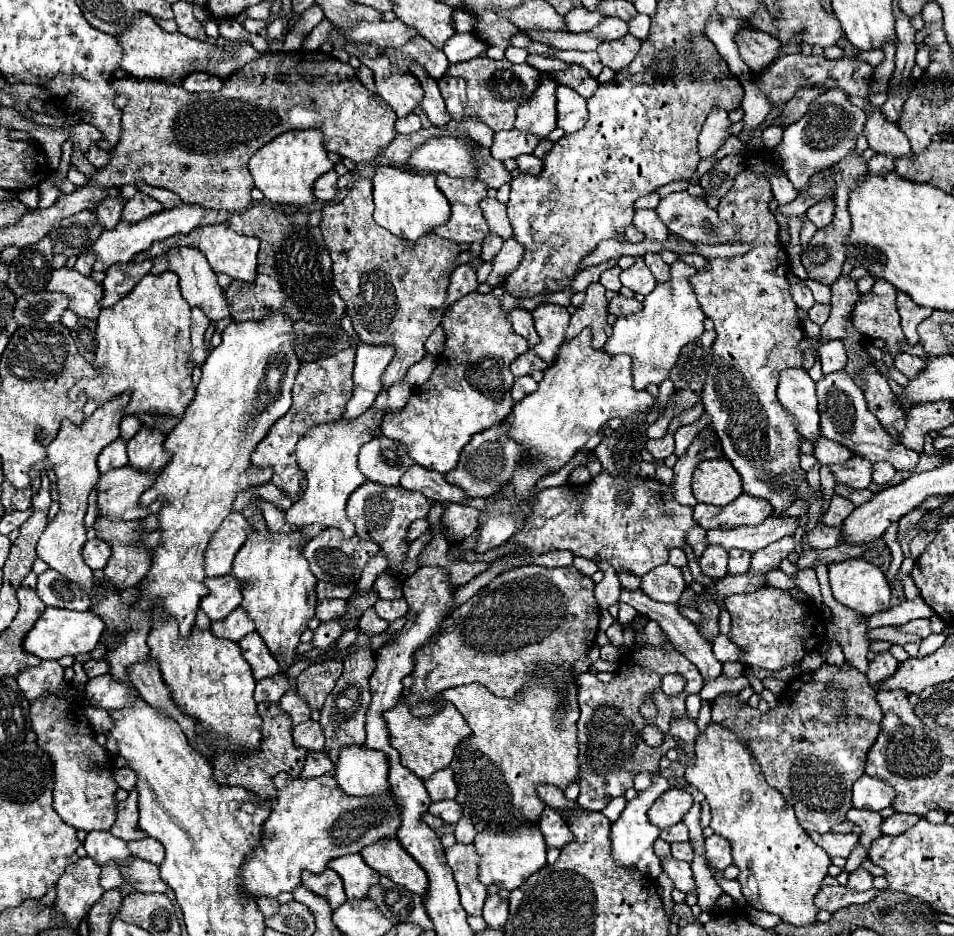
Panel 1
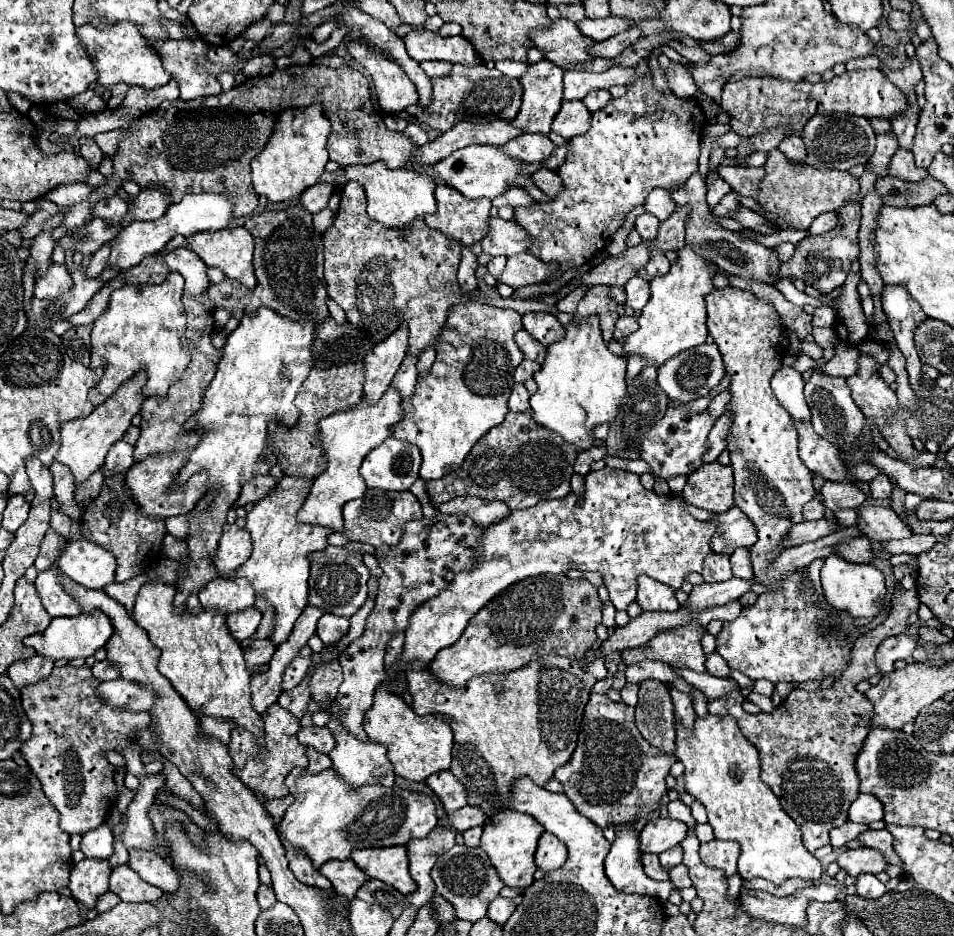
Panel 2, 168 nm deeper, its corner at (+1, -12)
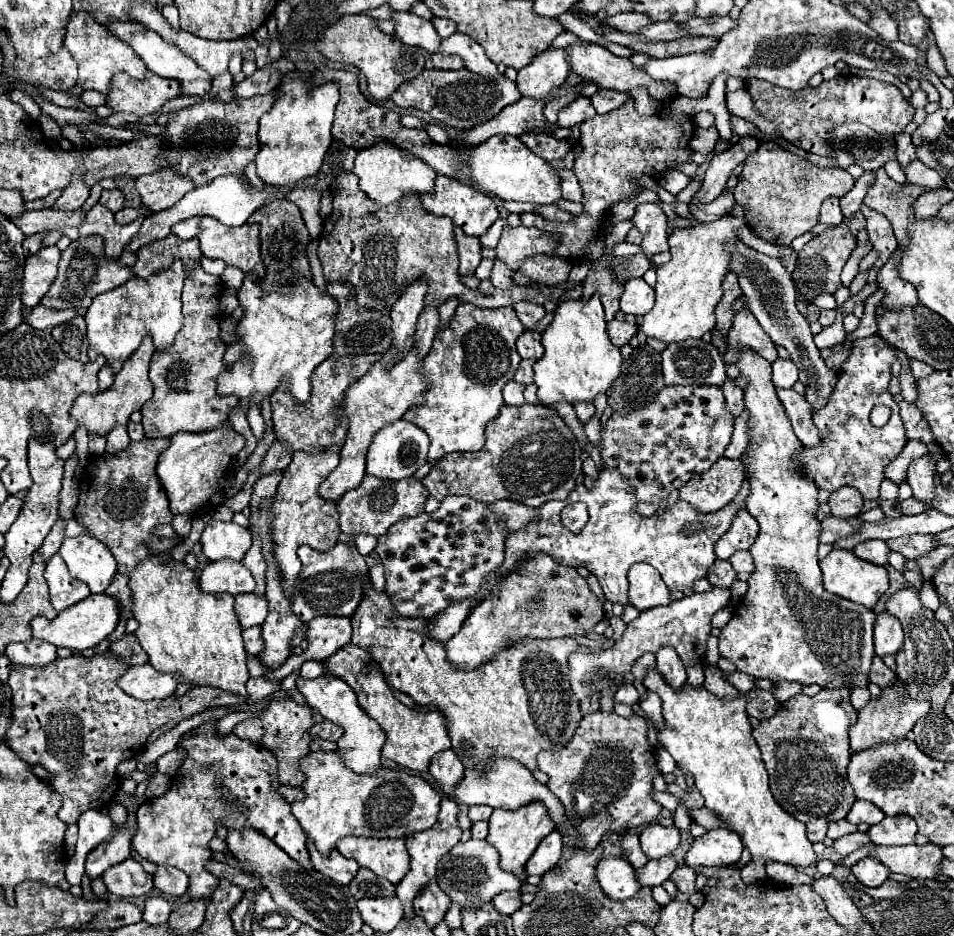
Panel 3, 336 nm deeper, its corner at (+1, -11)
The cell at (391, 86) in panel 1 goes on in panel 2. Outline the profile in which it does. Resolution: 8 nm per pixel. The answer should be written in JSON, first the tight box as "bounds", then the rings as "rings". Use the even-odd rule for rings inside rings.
{"bounds":[349,42,417,114],"rings":[[[349,42],[349,54],[361,62],[373,78],[379,104],[385,112],[397,114],[411,104],[417,104],[417,90],[407,74],[393,60],[385,58],[383,52],[373,50],[365,42]]]}

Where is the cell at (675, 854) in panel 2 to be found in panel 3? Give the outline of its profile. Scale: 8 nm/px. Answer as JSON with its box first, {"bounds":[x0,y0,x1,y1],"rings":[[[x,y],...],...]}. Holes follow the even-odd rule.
{"bounds":[635,855,677,887],"rings":[[[665,855],[661,859],[653,859],[649,861],[643,869],[637,869],[635,871],[635,877],[639,881],[639,885],[649,885],[649,887],[655,887],[655,885],[661,885],[663,881],[667,881],[671,877],[671,873],[675,871],[677,863],[675,863],[675,857],[673,855]]]}

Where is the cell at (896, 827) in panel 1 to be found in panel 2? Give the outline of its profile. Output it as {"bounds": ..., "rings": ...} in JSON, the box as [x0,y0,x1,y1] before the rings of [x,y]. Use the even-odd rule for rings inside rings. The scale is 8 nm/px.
{"bounds":[859,828,903,869],"rings":[[[883,828],[883,830],[867,830],[867,832],[861,834],[859,840],[861,840],[865,846],[881,852],[881,856],[885,856],[885,860],[887,860],[889,864],[897,864],[898,867],[903,869],[899,856],[897,856],[895,850],[893,850],[893,834],[891,834],[889,830],[885,830],[885,828]]]}

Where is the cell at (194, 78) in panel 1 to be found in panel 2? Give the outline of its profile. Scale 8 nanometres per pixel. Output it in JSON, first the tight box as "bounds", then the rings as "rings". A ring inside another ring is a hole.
{"bounds":[147,38,221,100],"rings":[[[197,38],[193,40],[147,40],[159,50],[167,72],[179,80],[181,100],[195,100],[205,96],[217,96],[221,84],[215,76],[201,70],[201,62],[207,58],[207,44]]]}

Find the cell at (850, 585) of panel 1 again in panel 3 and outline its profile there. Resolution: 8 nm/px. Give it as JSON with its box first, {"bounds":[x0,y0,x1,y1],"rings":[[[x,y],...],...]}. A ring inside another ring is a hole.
{"bounds":[819,549,889,609],"rings":[[[833,549],[825,559],[819,561],[819,567],[823,571],[823,587],[825,587],[825,591],[835,593],[839,597],[845,597],[849,601],[861,603],[867,609],[873,609],[875,603],[879,601],[879,597],[889,587],[885,567],[873,565],[869,561],[861,561],[859,557],[855,557],[853,551],[847,551],[847,549]]]}

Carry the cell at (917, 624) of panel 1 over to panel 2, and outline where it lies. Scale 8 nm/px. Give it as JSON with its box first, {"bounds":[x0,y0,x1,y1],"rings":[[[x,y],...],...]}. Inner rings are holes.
{"bounds":[875,626,917,674],"rings":[[[909,626],[905,632],[885,638],[875,654],[875,664],[881,674],[893,672],[895,660],[905,660],[917,646],[917,626]]]}

